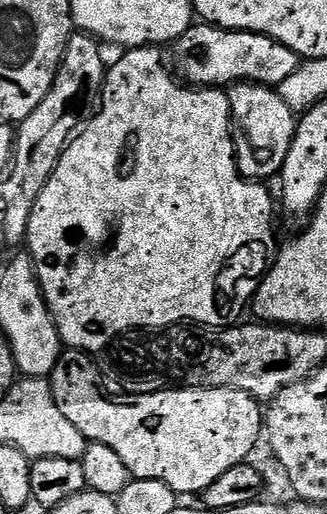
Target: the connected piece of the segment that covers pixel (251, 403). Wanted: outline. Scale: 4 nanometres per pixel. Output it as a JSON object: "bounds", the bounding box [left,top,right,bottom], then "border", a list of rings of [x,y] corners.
{"bounds":[50,348,262,496],"border":[[[71,348],[65,349],[61,353],[58,364],[52,370],[50,381],[52,383],[52,395],[58,404],[58,408],[62,408],[62,416],[66,416],[66,420],[70,420],[70,424],[74,424],[74,428],[78,428],[78,432],[82,432],[82,436],[87,438],[89,443],[97,442],[98,444],[106,444],[106,448],[114,448],[114,452],[118,452],[118,456],[122,459],[122,464],[126,464],[129,475],[133,479],[145,478],[146,480],[158,480],[162,484],[166,484],[178,496],[184,494],[203,495],[206,488],[210,488],[210,484],[214,484],[214,480],[218,480],[218,476],[222,476],[222,472],[230,472],[230,468],[241,465],[247,459],[248,454],[256,446],[256,443],[262,438],[262,406],[255,398],[251,398],[246,392],[241,390],[198,390],[195,388],[156,388],[153,394],[128,394],[123,398],[120,394],[111,394],[104,387],[104,378],[100,375],[100,370],[95,366],[93,355]]]}

